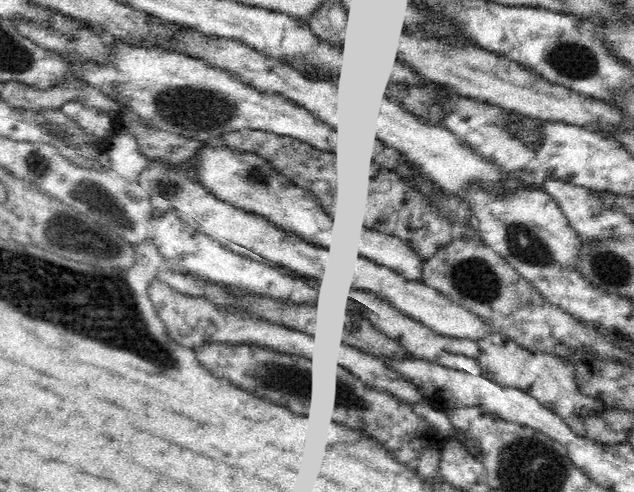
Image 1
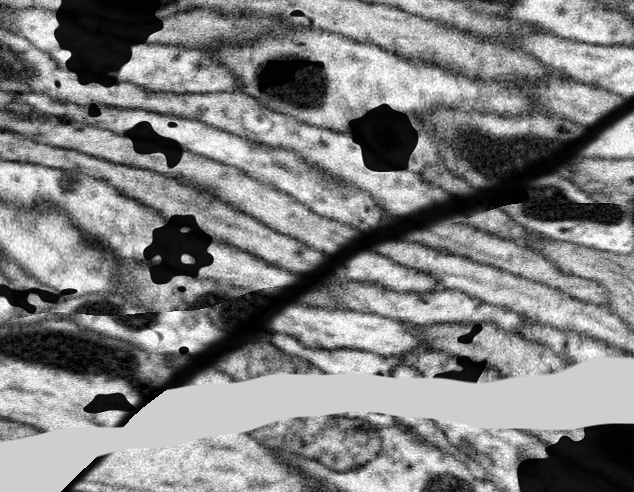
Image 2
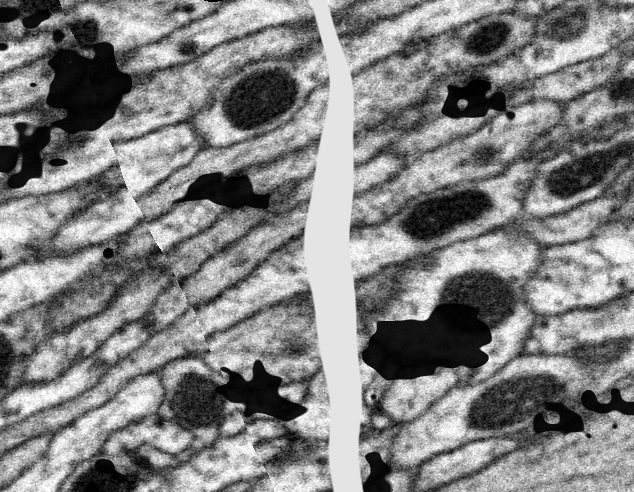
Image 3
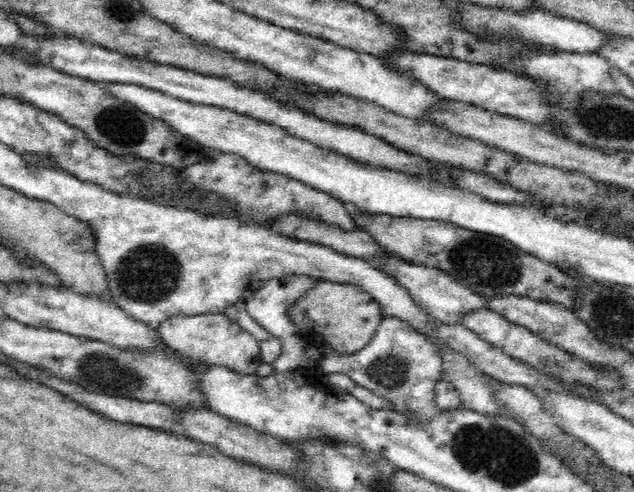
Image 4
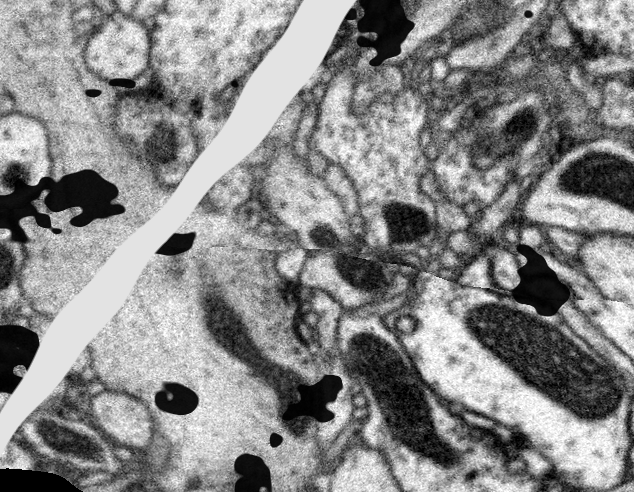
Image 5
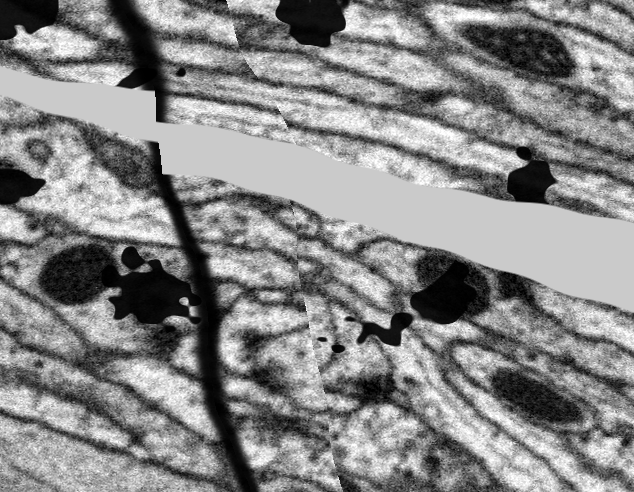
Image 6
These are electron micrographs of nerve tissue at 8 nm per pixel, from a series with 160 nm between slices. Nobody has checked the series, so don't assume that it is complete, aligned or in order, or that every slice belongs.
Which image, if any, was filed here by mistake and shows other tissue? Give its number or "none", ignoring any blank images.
5

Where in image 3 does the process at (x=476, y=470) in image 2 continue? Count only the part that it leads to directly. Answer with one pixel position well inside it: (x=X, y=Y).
(x=196, y=399)

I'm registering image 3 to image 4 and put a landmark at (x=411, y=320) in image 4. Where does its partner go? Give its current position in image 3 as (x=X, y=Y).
(x=170, y=348)

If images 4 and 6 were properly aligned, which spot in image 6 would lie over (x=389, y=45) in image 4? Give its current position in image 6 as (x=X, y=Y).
(x=360, y=3)

